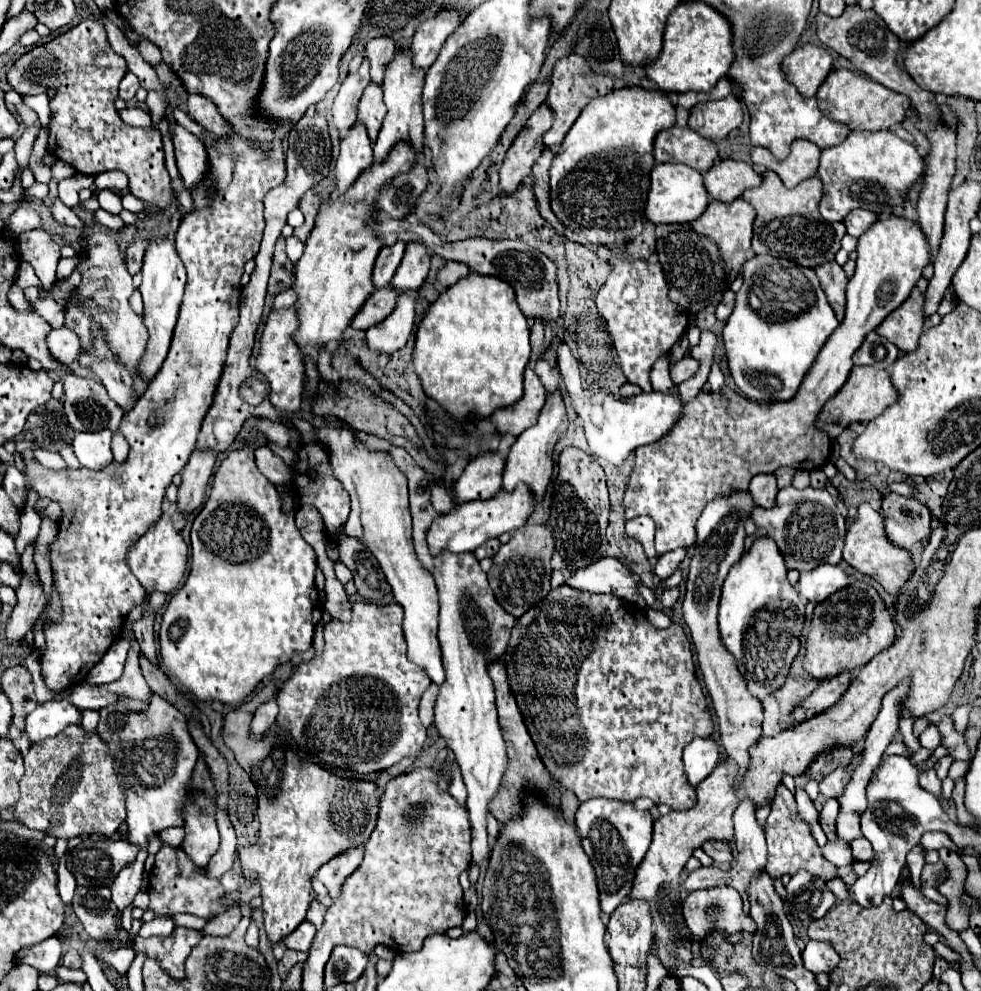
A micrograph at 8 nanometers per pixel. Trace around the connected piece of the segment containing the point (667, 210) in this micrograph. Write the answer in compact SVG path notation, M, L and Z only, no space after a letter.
M656 163L652 169L652 185L646 201L646 217L652 223L686 223L698 219L708 207L708 191L702 173L684 163Z

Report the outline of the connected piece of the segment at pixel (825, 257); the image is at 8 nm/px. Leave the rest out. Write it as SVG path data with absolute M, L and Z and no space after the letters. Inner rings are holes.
M766 171L762 175L762 185L754 189L746 189L742 199L746 199L758 213L754 223L754 239L752 249L758 255L778 255L790 259L802 267L818 267L826 261L832 261L836 251L840 249L840 241L846 235L844 223L826 221L820 211L820 199L824 195L824 185L818 177L802 181L794 189L786 189L782 179L774 171Z

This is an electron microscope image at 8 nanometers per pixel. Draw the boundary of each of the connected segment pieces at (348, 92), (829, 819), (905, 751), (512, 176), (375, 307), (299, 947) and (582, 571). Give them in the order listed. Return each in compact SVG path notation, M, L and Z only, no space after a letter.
M364 59L360 69L356 73L350 73L342 81L340 91L332 103L332 117L334 117L334 125L336 125L340 135L346 135L350 131L350 127L354 127L356 107L358 107L358 101L362 97L362 91L368 87L368 83L370 83L368 63Z
M830 798L820 812L820 825L829 841L836 836L836 819L839 813L839 803L836 798Z
M892 742L886 749L880 763L890 755L902 755L909 758L911 756L911 751L903 742Z
M544 103L528 119L526 127L518 133L518 139L514 139L512 147L504 157L504 163L500 167L500 193L504 195L514 193L522 185L522 181L530 175L534 161L544 149L542 135L550 127L552 127L552 115Z
M374 289L374 295L370 295L370 301L366 301L366 307L362 307L360 315L354 317L354 323L350 323L350 327L354 329L362 329L366 331L368 327L374 327L376 323L382 323L382 319L386 319L396 303L398 303L398 293L396 289Z
M304 921L294 933L290 933L286 939L284 939L284 945L288 949L294 949L294 951L308 951L310 945L312 945L312 939L314 939L314 925L310 921Z
M602 557L574 571L566 579L566 585L588 593L614 593L628 603L644 607L644 599L636 593L638 583L616 557Z

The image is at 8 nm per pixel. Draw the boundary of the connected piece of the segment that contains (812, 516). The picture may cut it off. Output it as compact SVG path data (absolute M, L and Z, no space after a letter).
M784 487L778 491L776 507L756 507L752 511L752 519L756 523L756 529L766 531L766 535L776 541L788 569L802 573L812 571L814 567L820 567L824 563L838 565L842 561L846 519L840 515L834 499L826 489L806 487L798 491L794 487Z

